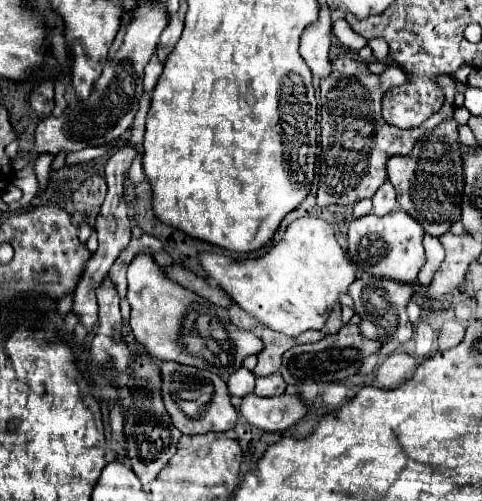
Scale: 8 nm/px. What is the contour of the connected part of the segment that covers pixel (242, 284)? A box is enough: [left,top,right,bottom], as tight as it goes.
[201,217,355,337]

